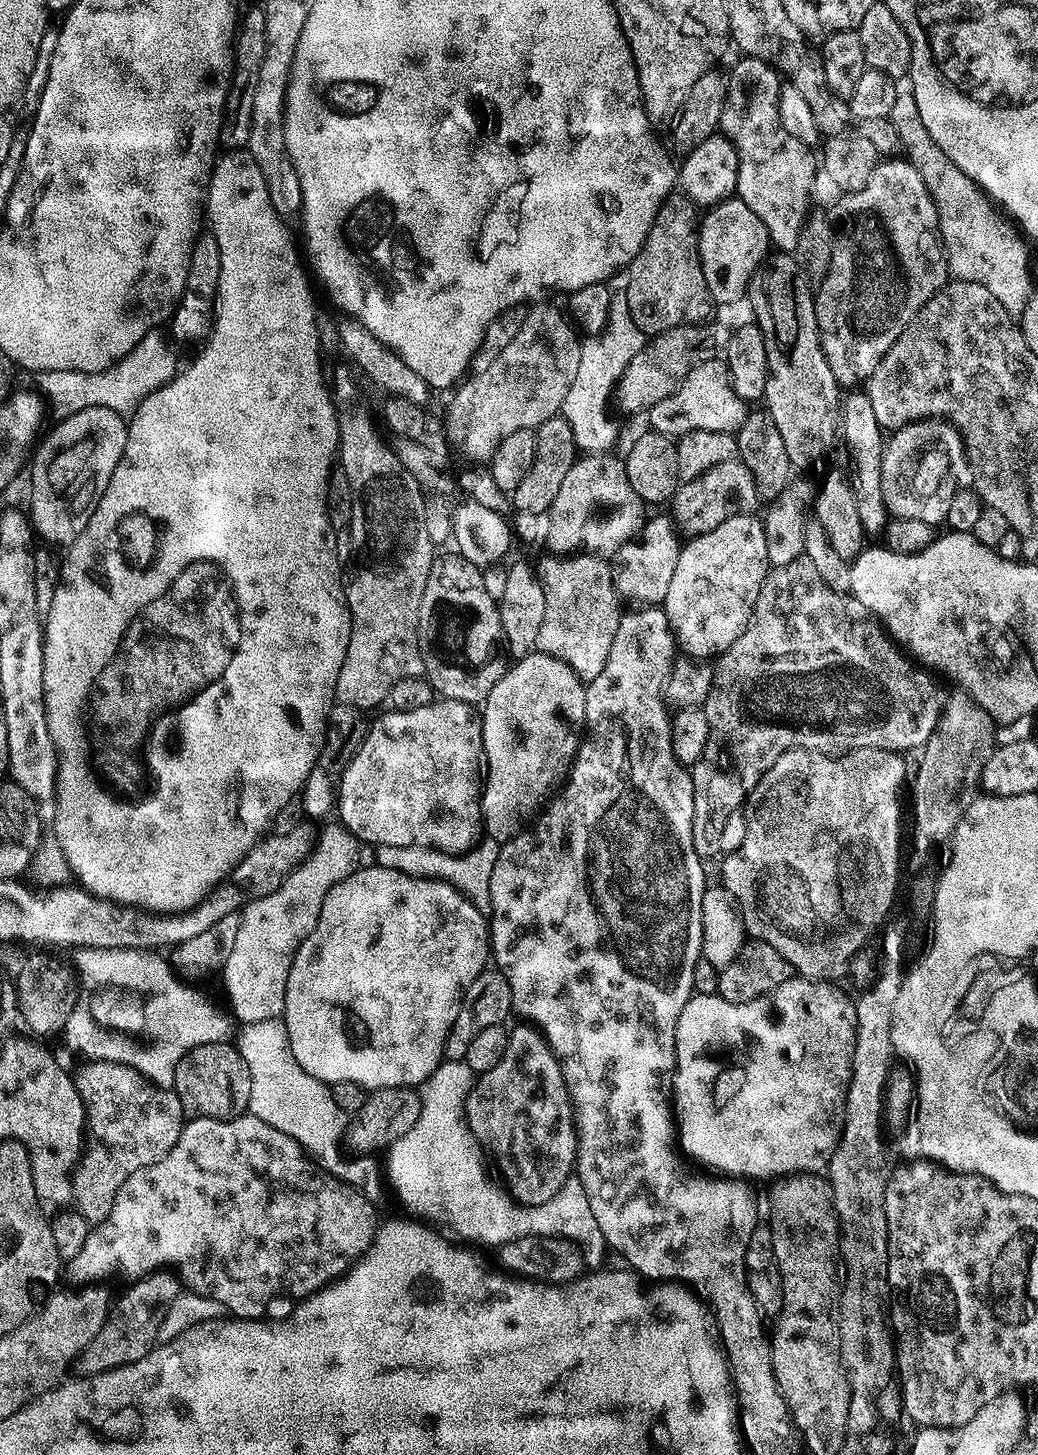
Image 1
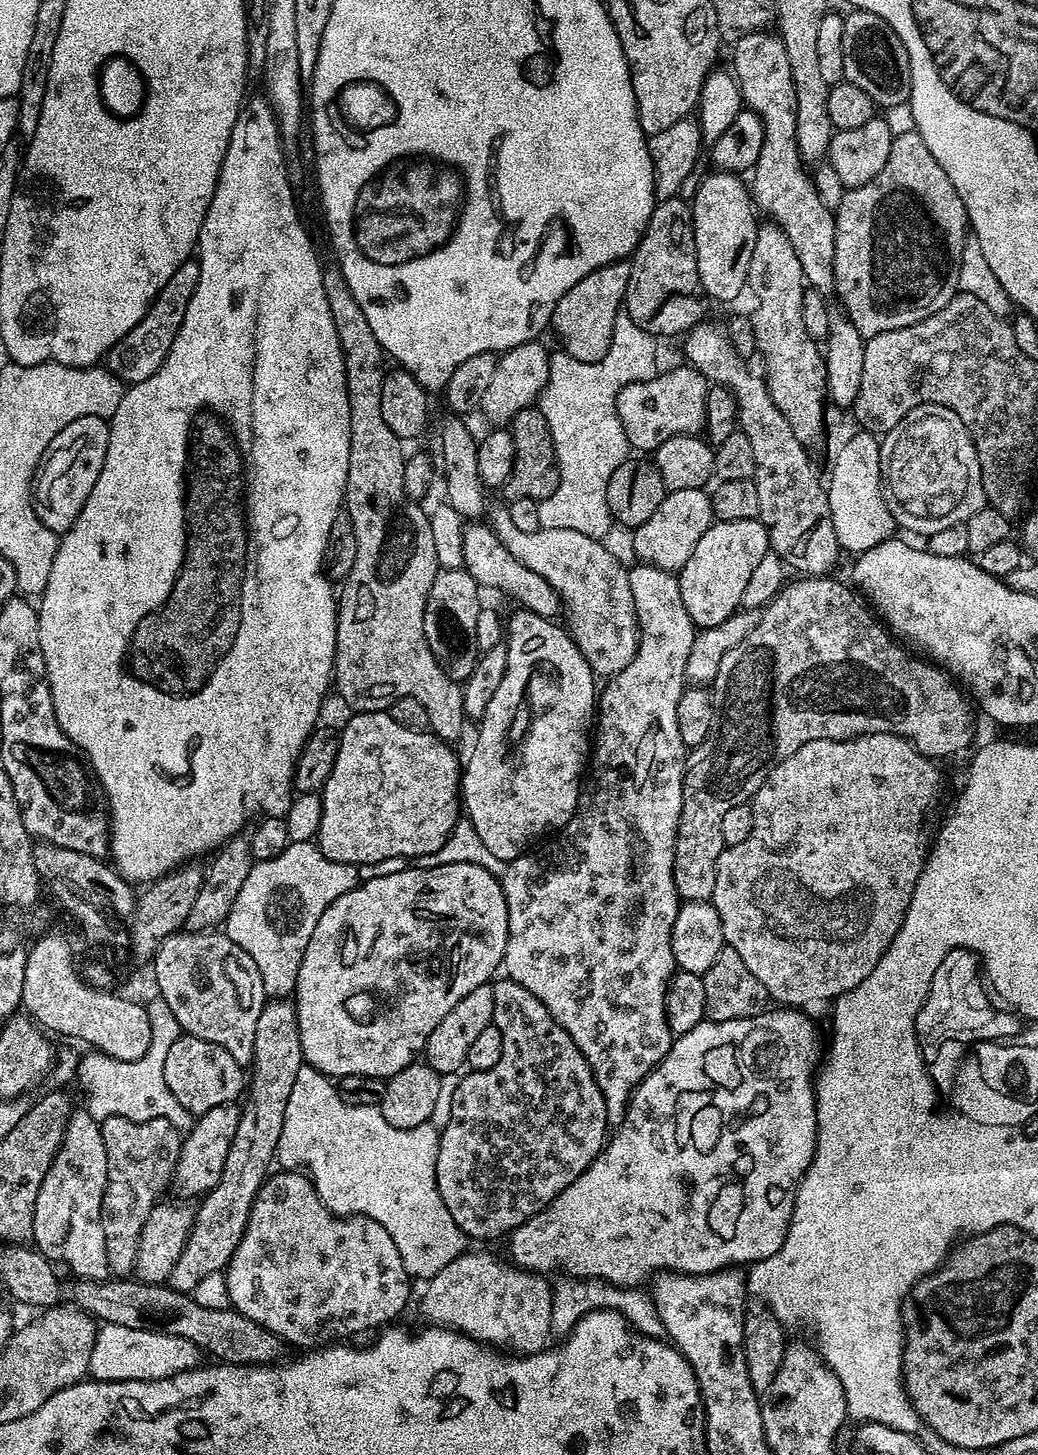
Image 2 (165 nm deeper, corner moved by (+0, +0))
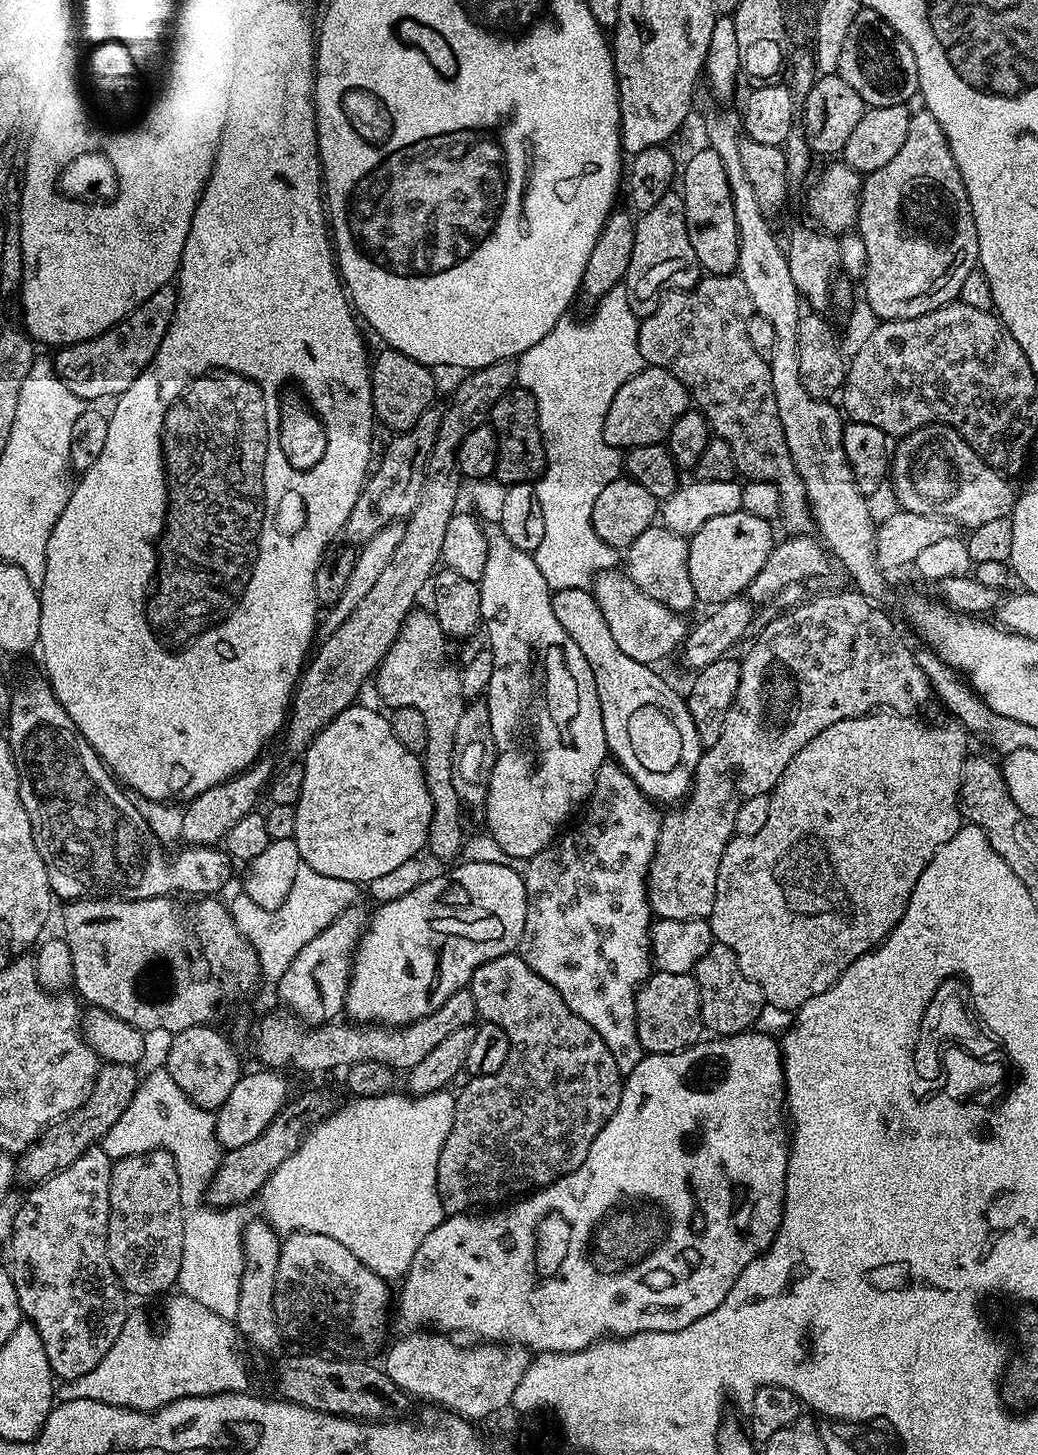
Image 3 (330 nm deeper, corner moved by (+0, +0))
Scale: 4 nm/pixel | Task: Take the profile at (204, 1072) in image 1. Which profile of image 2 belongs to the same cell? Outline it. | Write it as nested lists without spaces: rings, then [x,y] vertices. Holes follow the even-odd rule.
[[[187,1034],[177,1035],[168,1044],[162,1074],[166,1086],[170,1086],[170,1094],[174,1094],[174,1098],[178,1098],[178,1102],[182,1102],[182,1106],[193,1118],[204,1116],[210,1110],[214,1110],[214,1106],[239,1101],[246,1088],[245,1069],[238,1062],[234,1062],[234,1058],[230,1058],[230,1054],[226,1054],[226,1050],[222,1050],[222,1046],[214,1046],[214,1042],[206,1042],[206,1038]]]

